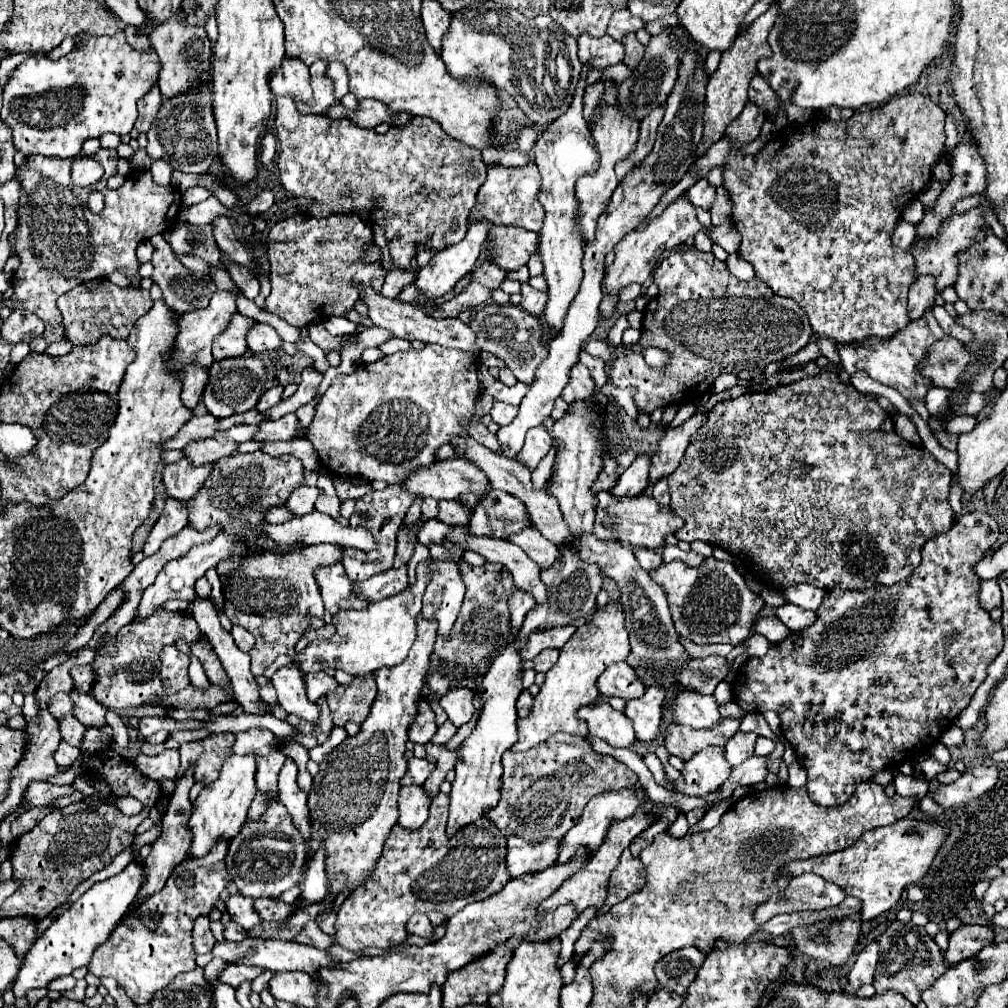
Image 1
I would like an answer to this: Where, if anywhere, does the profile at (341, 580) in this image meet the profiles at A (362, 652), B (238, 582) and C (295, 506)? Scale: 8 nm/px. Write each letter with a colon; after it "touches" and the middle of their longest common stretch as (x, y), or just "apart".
A: touches (352, 610)
B: touches (319, 585)
C: apart

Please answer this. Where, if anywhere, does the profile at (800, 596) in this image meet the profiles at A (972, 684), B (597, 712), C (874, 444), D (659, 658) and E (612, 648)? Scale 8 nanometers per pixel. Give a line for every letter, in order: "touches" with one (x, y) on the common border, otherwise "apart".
A: touches (822, 602)
B: apart
C: touches (803, 583)
D: apart
E: apart

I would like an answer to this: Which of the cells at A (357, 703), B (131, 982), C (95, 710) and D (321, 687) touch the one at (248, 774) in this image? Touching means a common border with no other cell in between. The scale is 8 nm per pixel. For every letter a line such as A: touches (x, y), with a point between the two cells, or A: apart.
A: apart
B: touches (211, 848)
C: apart
D: apart

